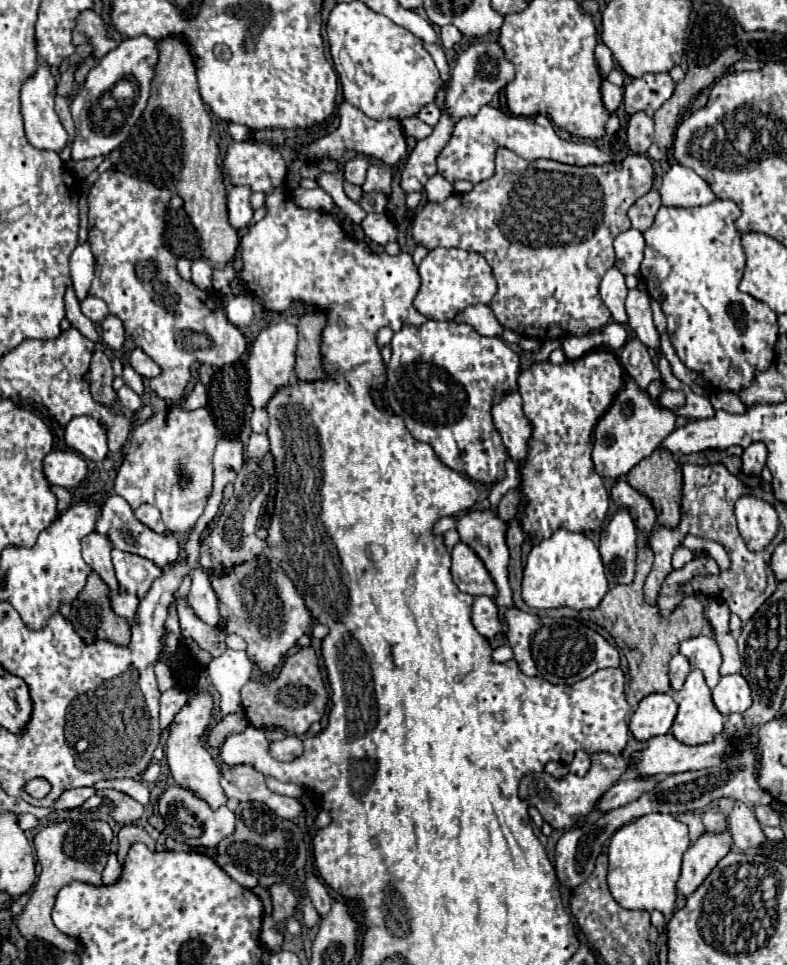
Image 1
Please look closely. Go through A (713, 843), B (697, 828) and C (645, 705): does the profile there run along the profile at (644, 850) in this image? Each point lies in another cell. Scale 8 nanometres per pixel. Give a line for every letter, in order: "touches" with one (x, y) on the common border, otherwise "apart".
A: touches (680, 870)
B: touches (686, 826)
C: apart

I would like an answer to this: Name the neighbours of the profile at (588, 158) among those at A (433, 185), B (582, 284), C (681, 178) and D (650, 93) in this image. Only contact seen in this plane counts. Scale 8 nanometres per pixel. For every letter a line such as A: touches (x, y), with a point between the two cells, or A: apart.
A: touches (444, 178)
B: touches (535, 160)
C: apart
D: apart

